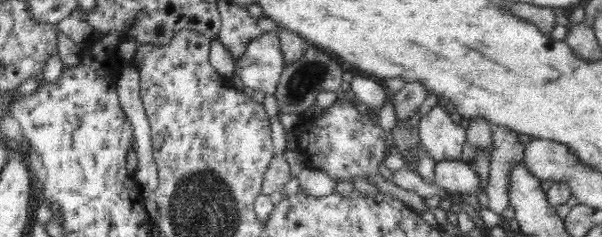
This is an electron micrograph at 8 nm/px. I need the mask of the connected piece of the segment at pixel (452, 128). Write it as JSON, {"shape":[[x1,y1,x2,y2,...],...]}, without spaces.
{"shape":[[434,106,423,117,420,117,418,132,422,147,436,162,461,159,461,151,466,141,466,129,442,106]]}

